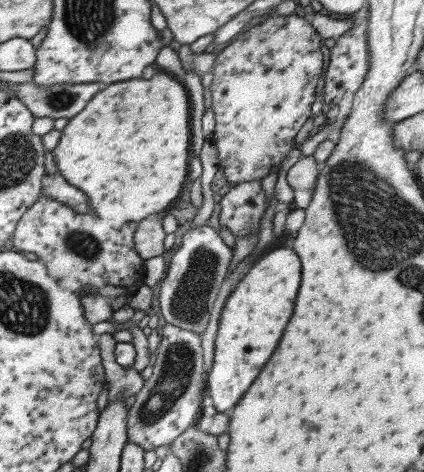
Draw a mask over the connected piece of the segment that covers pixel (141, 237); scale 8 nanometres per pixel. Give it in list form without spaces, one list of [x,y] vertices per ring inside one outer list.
[[[146,218],[138,224],[134,233],[136,252],[144,261],[162,255],[165,252],[163,242],[166,236],[163,223]]]

